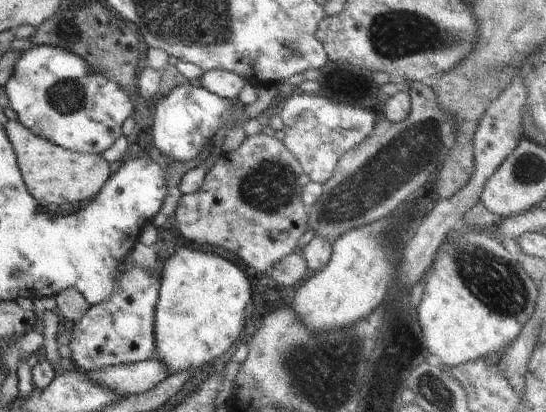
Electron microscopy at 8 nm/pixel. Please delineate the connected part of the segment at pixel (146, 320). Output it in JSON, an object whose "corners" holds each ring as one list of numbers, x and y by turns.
{"corners":[[136,267,126,270,109,299,96,305,74,322,68,344,71,349,71,364,83,372,105,367,130,365,156,356,155,309,158,301,160,278,151,279]]}

